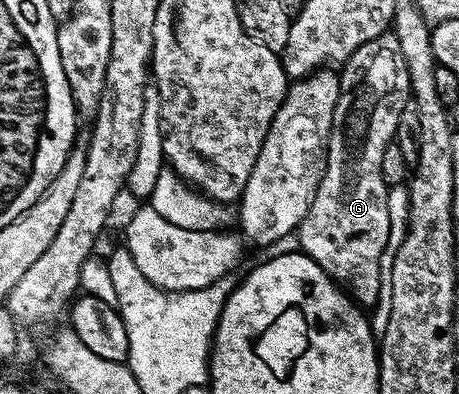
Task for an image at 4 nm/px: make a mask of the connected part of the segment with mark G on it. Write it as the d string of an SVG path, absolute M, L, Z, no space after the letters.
M387 30L372 42L364 42L360 50L350 55L340 72L338 99L334 101L334 117L330 137L326 143L326 169L318 179L318 189L310 209L296 229L300 249L310 256L341 286L363 309L373 309L381 290L380 258L388 242L390 223L382 163L384 150L395 143L402 111L411 99L408 66L400 54L400 42L393 30Z

